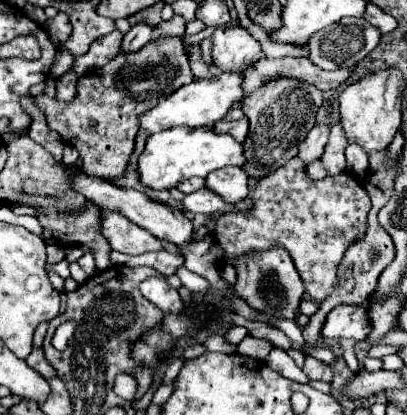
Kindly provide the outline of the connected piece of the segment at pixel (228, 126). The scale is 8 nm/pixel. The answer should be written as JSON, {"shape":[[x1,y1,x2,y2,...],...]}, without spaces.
{"shape":[[240,119,240,121,220,121,214,125,214,131,216,133,228,133,232,135,238,143,244,141,246,133,248,133,248,119]]}

